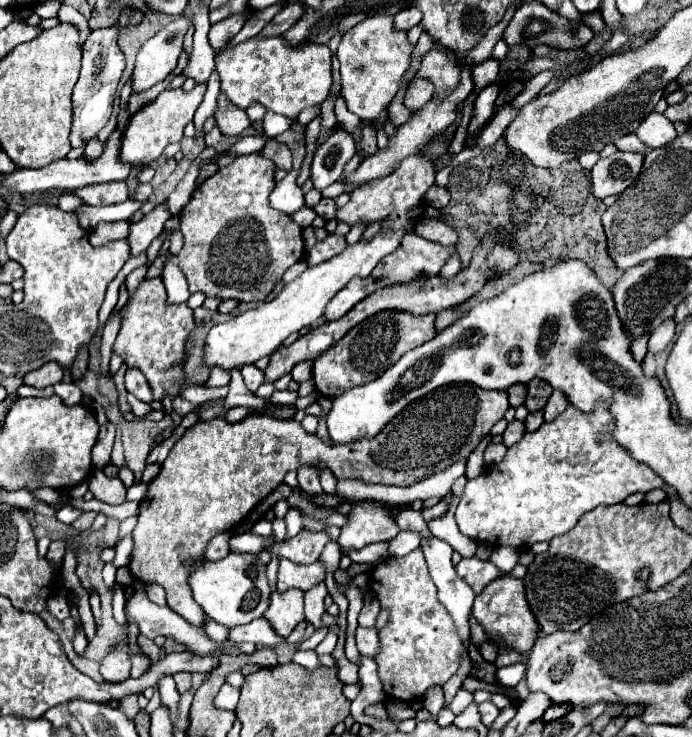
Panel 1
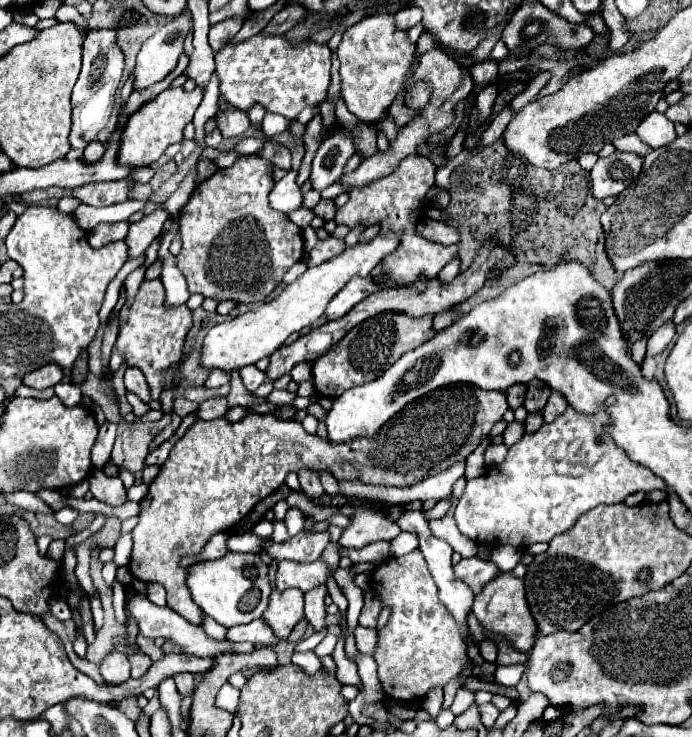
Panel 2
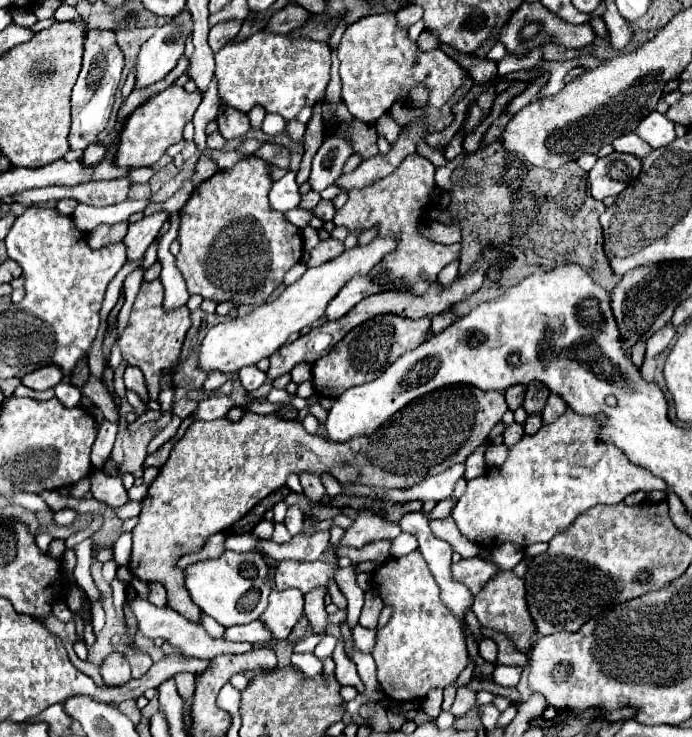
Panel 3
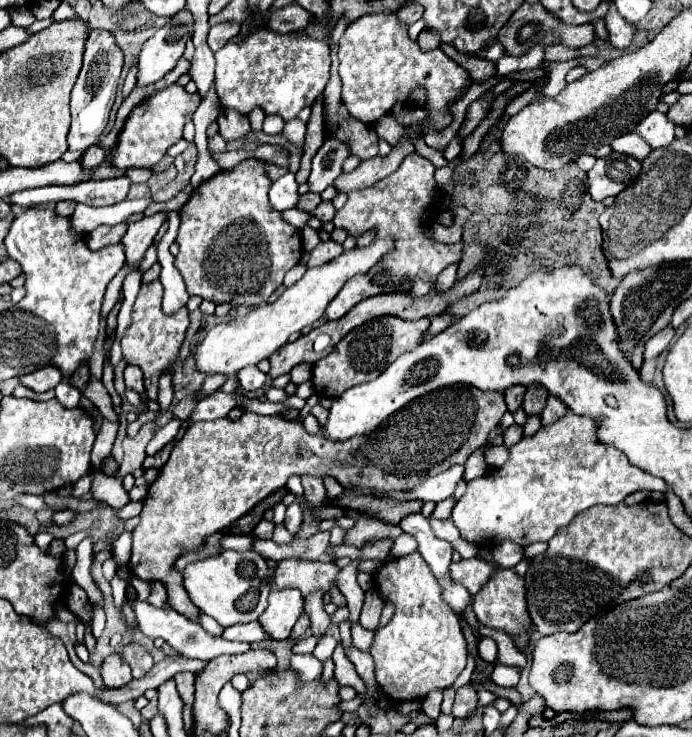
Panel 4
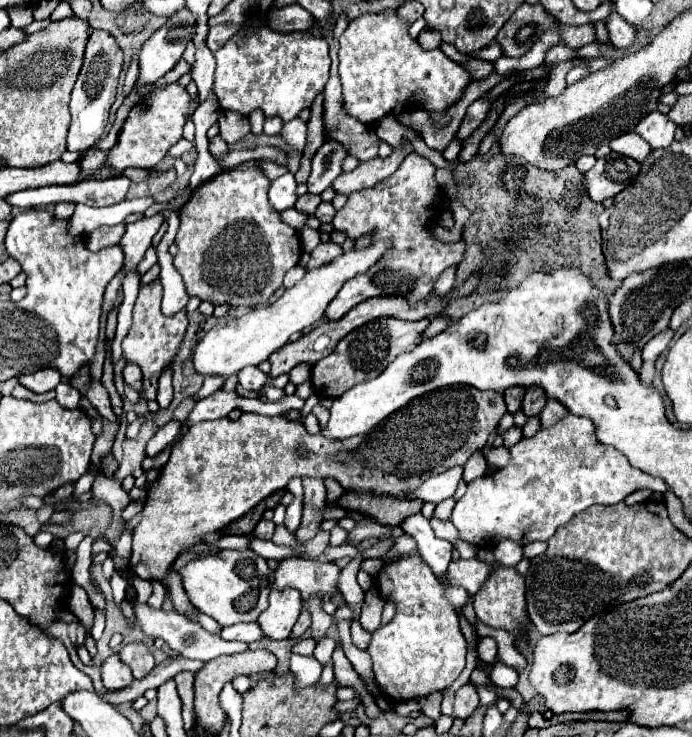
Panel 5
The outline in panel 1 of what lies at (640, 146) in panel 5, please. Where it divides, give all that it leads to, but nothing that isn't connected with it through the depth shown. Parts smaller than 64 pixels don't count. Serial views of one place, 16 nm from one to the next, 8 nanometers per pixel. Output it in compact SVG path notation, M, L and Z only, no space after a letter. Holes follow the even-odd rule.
M626 134L626 136L622 136L622 138L618 138L616 142L614 142L616 146L618 146L618 150L630 150L630 152L648 152L648 146L644 146L640 140L638 140L638 136L636 134Z

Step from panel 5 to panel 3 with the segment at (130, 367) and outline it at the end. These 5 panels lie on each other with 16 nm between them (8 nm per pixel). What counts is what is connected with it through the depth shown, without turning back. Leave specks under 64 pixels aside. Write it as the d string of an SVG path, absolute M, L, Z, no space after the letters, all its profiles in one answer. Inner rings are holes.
M128 366L126 372L124 372L124 382L126 382L126 388L136 392L140 396L142 402L150 402L150 396L148 396L148 388L146 388L146 380L140 372L140 368L134 368L134 366Z

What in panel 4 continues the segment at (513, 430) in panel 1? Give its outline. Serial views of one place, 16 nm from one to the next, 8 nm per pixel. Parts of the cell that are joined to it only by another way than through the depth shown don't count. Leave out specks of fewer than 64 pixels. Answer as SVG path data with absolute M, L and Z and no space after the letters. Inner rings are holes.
M512 424L510 428L506 428L504 430L504 446L506 448L510 448L510 446L514 446L520 438L524 436L524 430L522 430L522 426L518 426L518 424Z

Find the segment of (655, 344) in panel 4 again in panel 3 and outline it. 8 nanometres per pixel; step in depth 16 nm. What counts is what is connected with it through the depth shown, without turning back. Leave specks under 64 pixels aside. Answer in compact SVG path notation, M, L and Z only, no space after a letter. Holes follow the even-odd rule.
M668 322L666 326L662 326L652 338L648 338L648 342L646 342L646 356L660 354L670 344L670 340L674 338L674 334L676 334L676 330L674 330L672 322Z

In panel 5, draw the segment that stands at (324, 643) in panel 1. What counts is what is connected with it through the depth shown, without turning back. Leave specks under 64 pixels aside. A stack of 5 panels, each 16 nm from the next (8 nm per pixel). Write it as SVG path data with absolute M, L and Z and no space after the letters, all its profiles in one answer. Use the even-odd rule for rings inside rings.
M324 637L316 645L313 655L322 664L322 666L325 666L332 660L332 654L336 645L336 641L330 637Z

